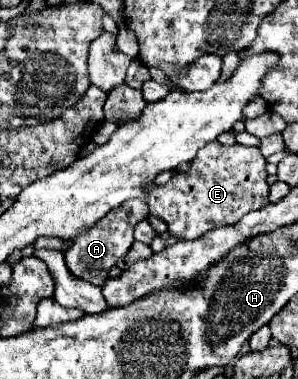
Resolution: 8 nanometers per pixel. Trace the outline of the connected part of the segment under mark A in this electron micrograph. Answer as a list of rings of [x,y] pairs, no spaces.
[[[129,199],[121,207],[111,209],[91,229],[85,229],[75,239],[71,239],[71,247],[65,251],[65,261],[69,271],[81,279],[91,279],[93,285],[103,285],[109,269],[129,251],[133,243],[133,227],[141,219],[147,219],[147,215],[149,211],[143,199]]]

